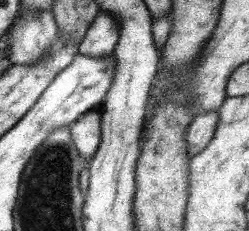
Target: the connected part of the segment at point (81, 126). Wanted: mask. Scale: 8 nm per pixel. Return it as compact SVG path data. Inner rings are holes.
M96 109L90 110L70 126L70 140L82 159L92 158L100 140L100 114Z

